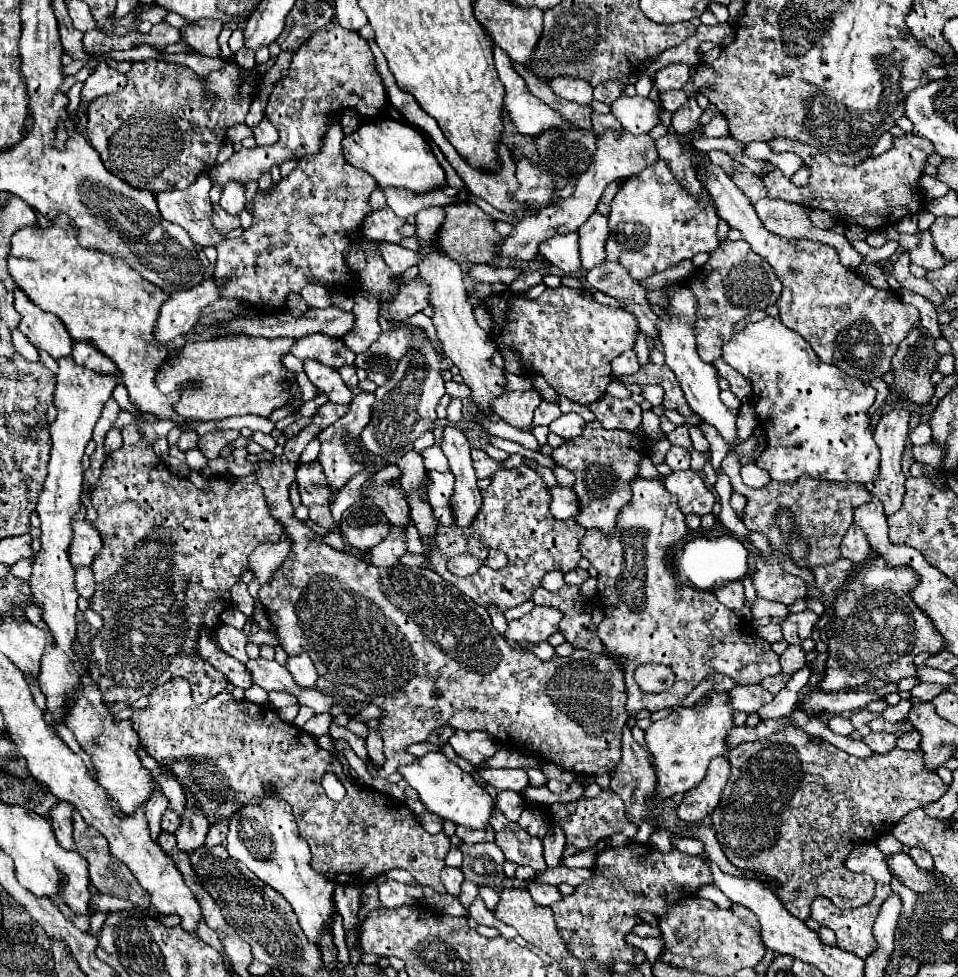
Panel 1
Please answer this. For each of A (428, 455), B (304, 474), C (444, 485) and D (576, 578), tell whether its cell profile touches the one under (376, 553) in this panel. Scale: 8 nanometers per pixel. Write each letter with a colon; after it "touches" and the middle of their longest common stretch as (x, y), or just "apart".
A: apart
B: apart
C: apart
D: apart

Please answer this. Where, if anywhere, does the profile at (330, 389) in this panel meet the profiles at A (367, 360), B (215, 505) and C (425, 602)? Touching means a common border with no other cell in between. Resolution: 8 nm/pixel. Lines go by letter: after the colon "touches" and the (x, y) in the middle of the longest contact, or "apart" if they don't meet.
A: apart
B: apart
C: touches (339, 403)

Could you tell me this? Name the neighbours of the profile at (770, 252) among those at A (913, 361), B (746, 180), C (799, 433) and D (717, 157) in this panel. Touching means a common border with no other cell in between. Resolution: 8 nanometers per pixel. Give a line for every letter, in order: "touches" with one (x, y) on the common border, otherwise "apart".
A: touches (899, 344)
B: touches (741, 190)
C: touches (818, 355)
D: touches (717, 165)

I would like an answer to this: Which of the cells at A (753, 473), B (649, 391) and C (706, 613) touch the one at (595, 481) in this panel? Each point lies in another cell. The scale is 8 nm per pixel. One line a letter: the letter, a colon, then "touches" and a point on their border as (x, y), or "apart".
A: apart
B: apart
C: touches (618, 513)

